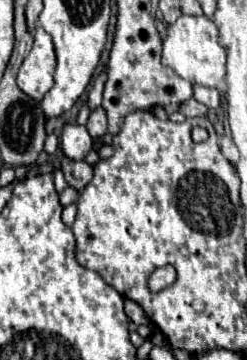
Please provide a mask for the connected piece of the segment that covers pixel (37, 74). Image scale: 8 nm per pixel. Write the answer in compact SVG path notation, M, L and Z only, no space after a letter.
M37 27L35 31L35 43L27 59L23 61L19 75L17 75L17 85L23 93L27 93L31 99L41 101L43 95L53 87L53 75L57 67L57 57L55 57L55 47L51 41L51 35L45 33L43 27Z

